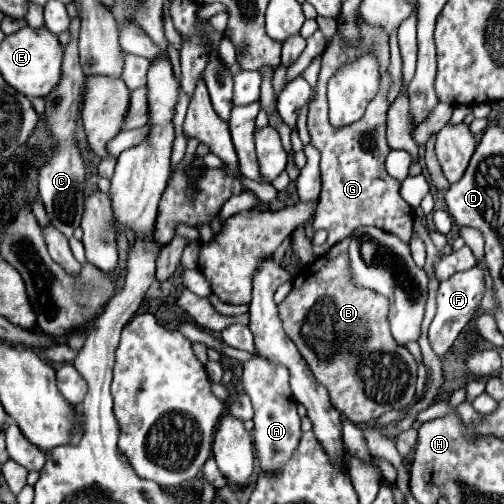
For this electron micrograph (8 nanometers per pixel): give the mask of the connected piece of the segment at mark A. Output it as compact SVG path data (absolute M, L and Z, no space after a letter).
M257 352L251 360L243 364L243 388L251 396L255 410L255 428L253 428L253 446L255 458L261 472L281 472L283 464L295 452L301 440L301 418L297 414L297 402L289 388L289 372L283 364L275 364Z

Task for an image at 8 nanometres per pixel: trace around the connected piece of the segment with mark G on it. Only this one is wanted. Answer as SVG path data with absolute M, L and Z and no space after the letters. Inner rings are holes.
M361 16L357 18L357 26L361 32L361 46L345 46L339 32L333 36L331 44L325 48L321 54L321 70L319 70L319 82L317 82L317 94L315 102L309 104L309 136L311 144L321 152L321 180L323 180L323 190L319 196L319 206L313 222L313 230L327 230L329 232L329 246L337 244L339 240L351 236L353 228L357 226L377 226L385 232L391 232L399 236L405 244L409 244L411 234L413 234L413 212L411 206L401 198L399 186L401 182L391 178L385 170L385 158L389 154L389 144L385 136L385 116L389 110L389 84L391 76L387 72L389 68L389 36L383 32L383 28L367 24ZM369 44L375 46L379 66L381 66L381 90L375 96L375 100L369 102L365 114L361 120L335 128L329 122L327 116L327 82L335 74L337 66L343 64L345 60L353 60L367 48Z

